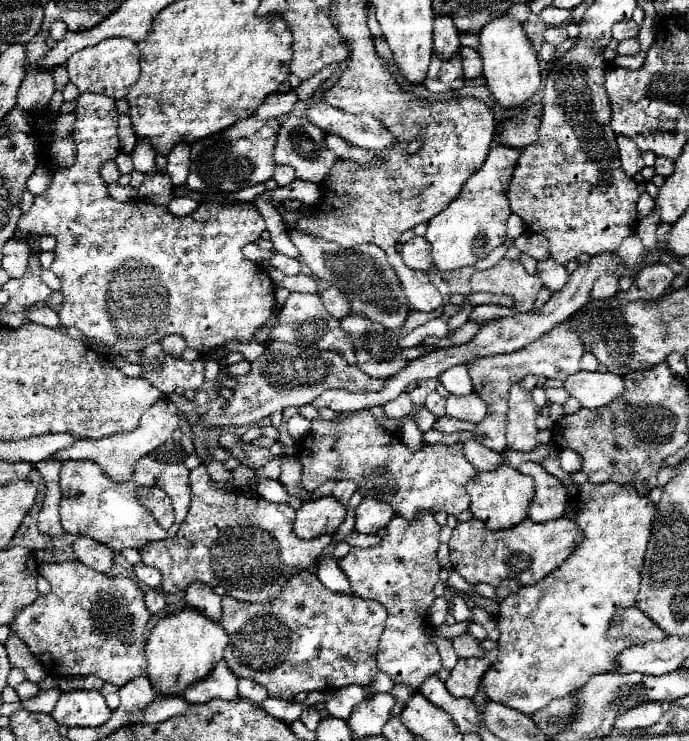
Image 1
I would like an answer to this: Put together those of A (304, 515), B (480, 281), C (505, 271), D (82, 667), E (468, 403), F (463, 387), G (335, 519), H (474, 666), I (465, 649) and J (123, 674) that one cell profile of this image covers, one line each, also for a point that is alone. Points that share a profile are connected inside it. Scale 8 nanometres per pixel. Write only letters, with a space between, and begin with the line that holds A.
A G
B C
D J
E
F
H
I

